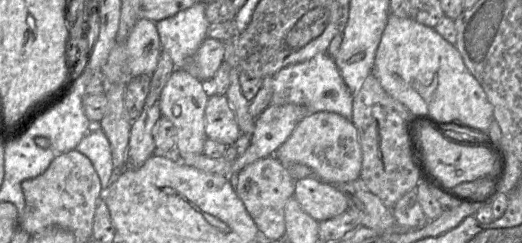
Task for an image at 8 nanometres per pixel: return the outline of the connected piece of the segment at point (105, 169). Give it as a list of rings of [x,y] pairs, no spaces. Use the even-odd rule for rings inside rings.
[[[99,124],[93,125],[93,128],[79,142],[76,150],[92,162],[101,185],[105,189],[115,179],[118,172],[113,166],[111,146],[105,133]]]

